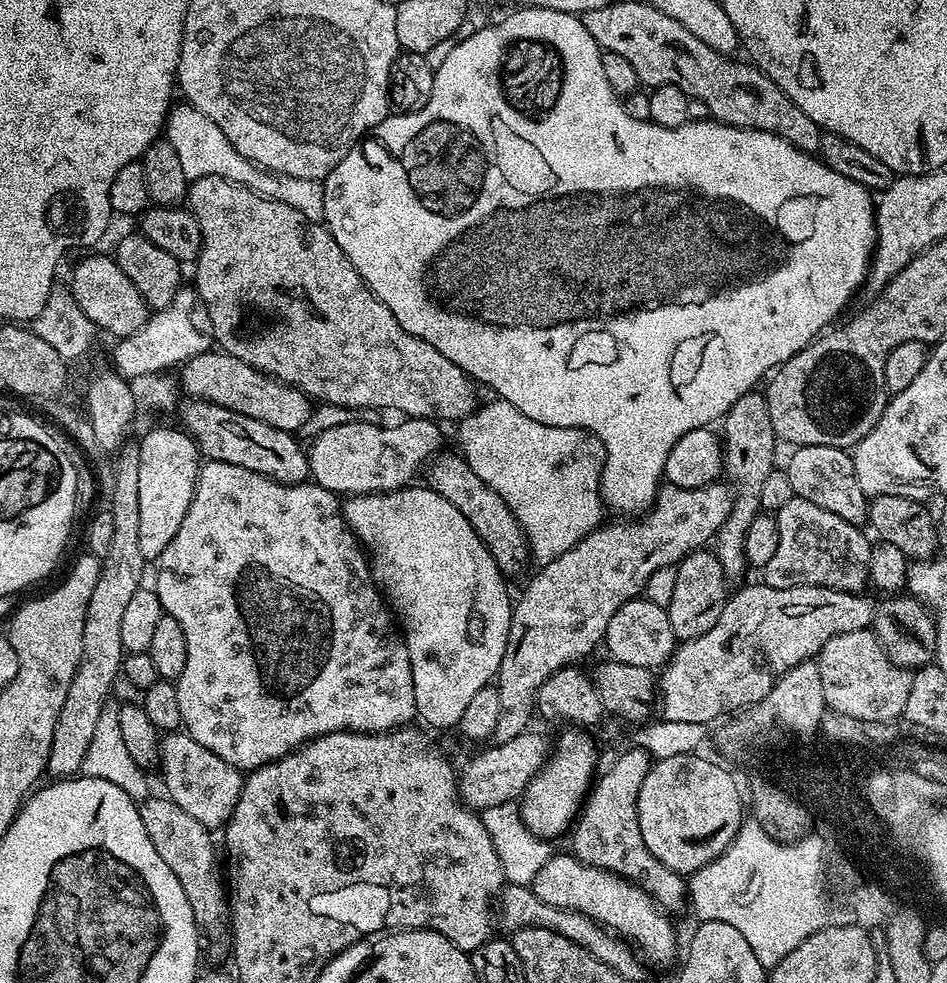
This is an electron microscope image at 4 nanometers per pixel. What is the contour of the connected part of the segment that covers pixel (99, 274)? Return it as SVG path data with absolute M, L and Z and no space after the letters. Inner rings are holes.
M88 256L76 264L72 272L70 287L78 306L82 306L82 314L90 318L101 333L109 332L112 338L134 334L148 319L150 312L144 303L138 288L122 274L115 259L108 256Z

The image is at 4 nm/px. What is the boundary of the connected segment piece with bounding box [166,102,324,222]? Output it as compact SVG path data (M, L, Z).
M187 102L173 103L166 121L166 138L170 146L174 146L178 153L178 162L182 165L182 174L186 174L188 181L217 176L226 178L235 184L241 184L259 196L268 196L271 200L286 202L286 206L294 206L298 214L306 214L306 218L317 222L324 219L324 186L319 180L310 178L290 178L278 176L258 167L254 162L247 160L234 146L230 146L230 138L218 130L215 122L210 122L202 110Z

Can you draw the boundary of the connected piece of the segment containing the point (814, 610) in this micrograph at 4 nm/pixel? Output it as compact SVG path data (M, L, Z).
M763 582L752 584L749 588L742 589L741 592L733 591L731 595L729 595L727 602L724 603L722 614L718 614L718 622L714 626L710 626L710 630L706 630L706 634L702 634L693 640L683 641L659 673L658 688L662 693L662 704L664 700L663 719L669 720L670 722L698 722L699 724L708 726L711 725L711 720L717 719L716 721L719 721L729 714L738 713L741 709L746 709L752 704L760 702L770 694L771 688L775 686L776 680L779 679L780 676L786 674L792 667L798 666L799 663L806 663L813 658L819 657L822 646L826 646L826 642L830 642L830 638L834 638L838 634L850 634L850 630L862 630L871 625L874 600L864 595L868 594L843 592L842 590L823 588L822 586L772 588L769 584Z

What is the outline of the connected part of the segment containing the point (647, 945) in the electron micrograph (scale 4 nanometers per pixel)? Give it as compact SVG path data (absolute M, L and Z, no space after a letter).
M557 851L542 865L542 870L534 874L530 885L532 892L538 894L542 902L550 902L550 906L586 914L586 918L623 936L638 948L640 944L639 951L645 957L648 955L660 964L670 963L676 956L676 928L668 921L671 920L669 913L653 900L652 895L626 878L615 876L604 868L584 864L575 854L565 852Z

